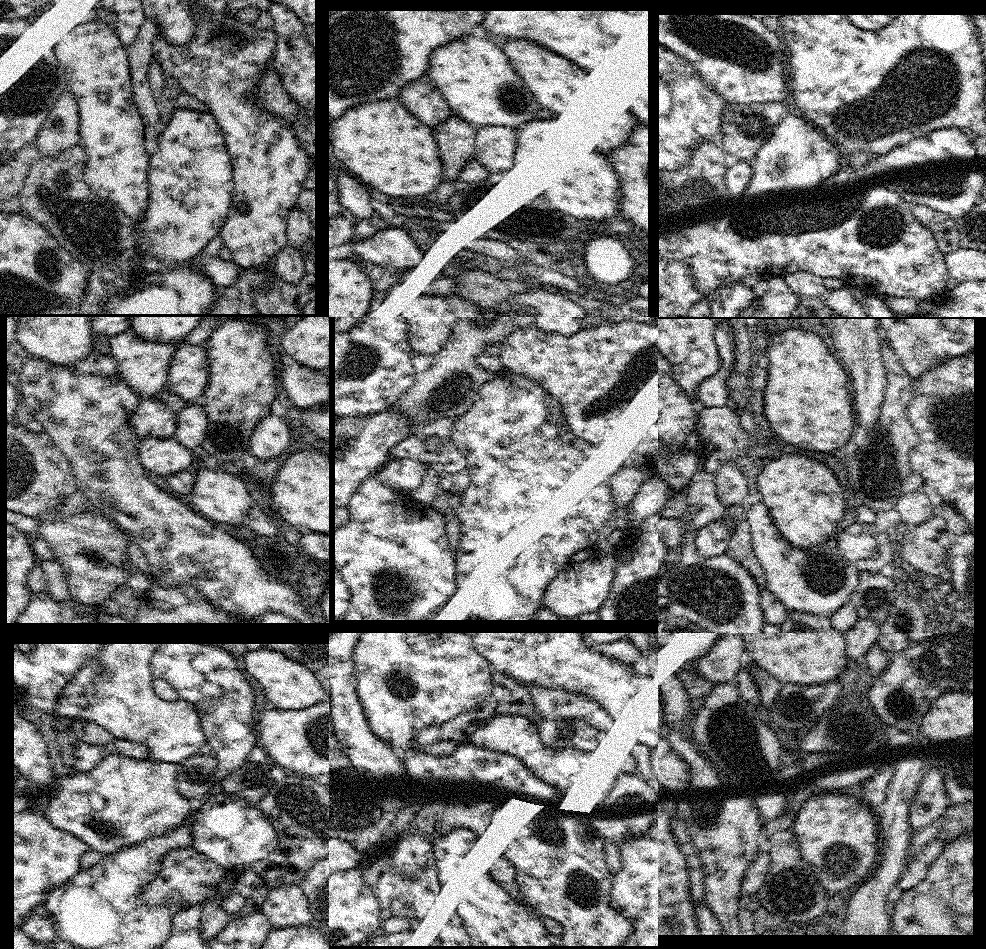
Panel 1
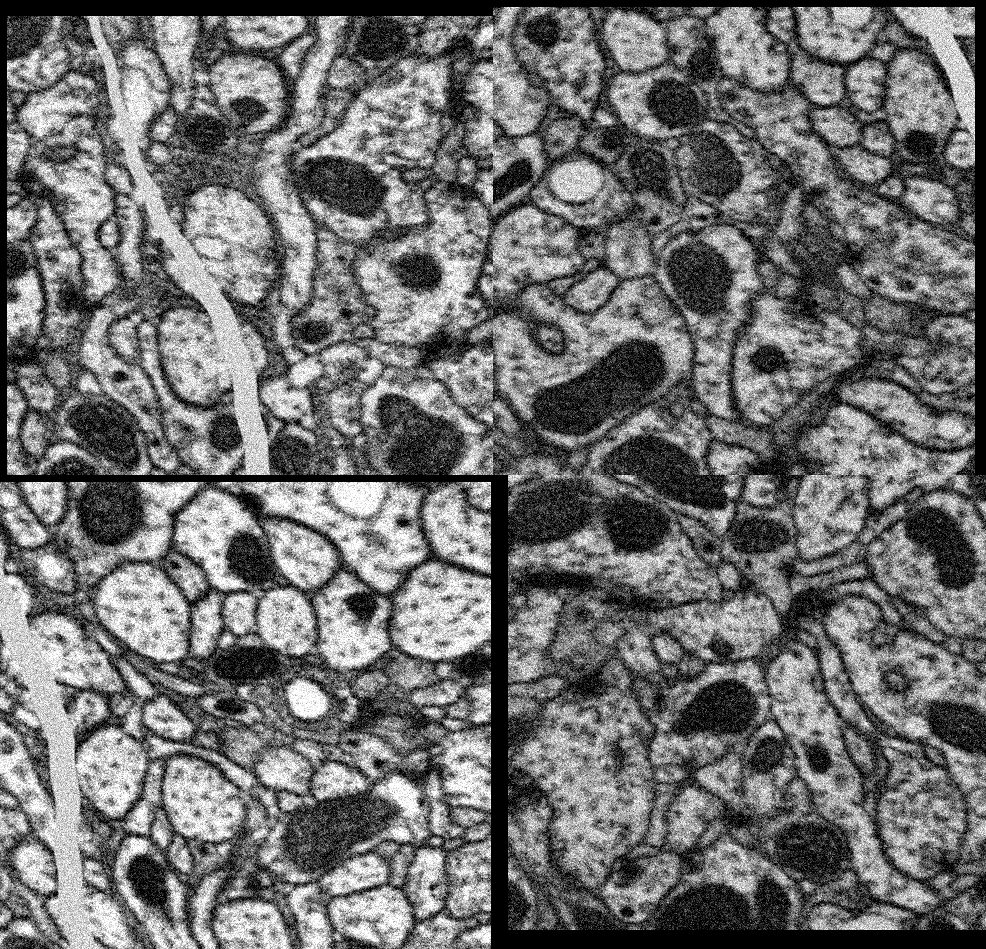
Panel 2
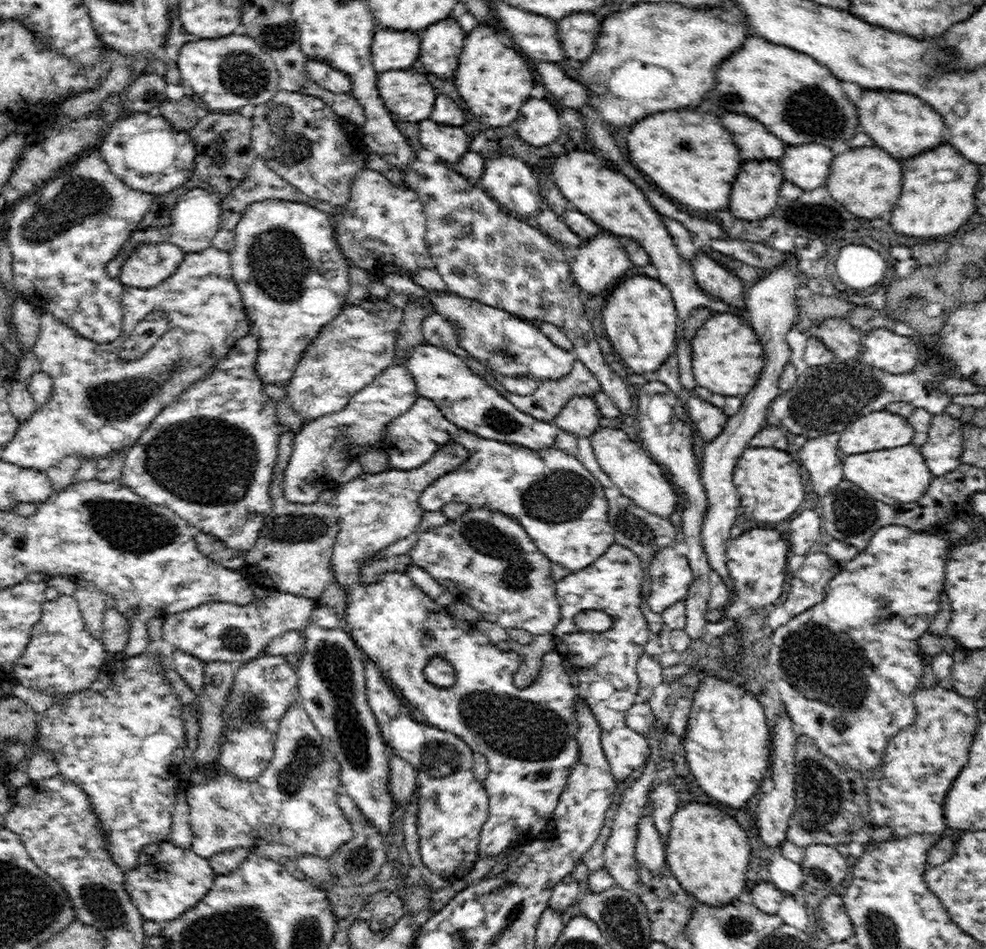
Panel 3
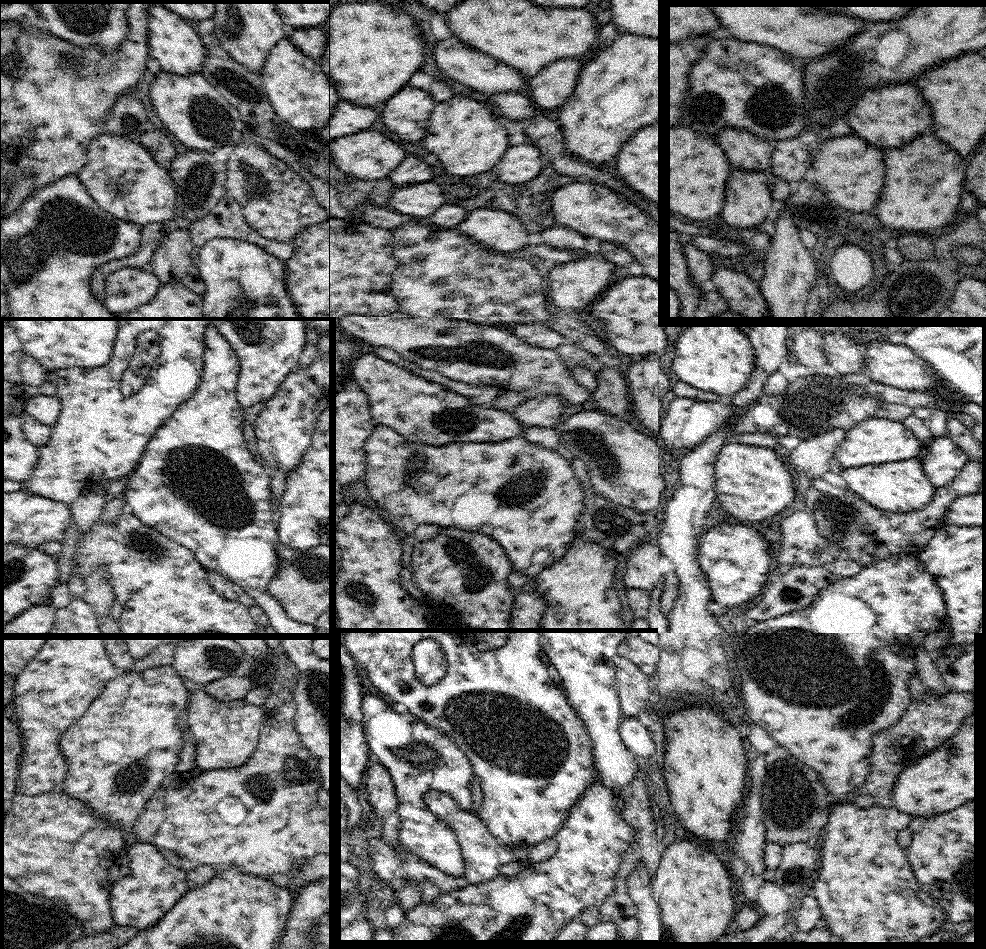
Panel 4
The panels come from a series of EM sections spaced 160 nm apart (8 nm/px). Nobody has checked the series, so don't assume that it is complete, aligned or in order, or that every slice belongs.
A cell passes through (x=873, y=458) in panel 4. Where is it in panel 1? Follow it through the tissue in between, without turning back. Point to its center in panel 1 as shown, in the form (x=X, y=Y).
(x=958, y=714)

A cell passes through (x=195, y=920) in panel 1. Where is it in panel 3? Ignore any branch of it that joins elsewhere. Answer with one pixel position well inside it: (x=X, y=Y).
(x=101, y=405)

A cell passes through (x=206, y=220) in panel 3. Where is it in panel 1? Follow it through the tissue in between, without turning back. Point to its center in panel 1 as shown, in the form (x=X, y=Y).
(x=287, y=905)

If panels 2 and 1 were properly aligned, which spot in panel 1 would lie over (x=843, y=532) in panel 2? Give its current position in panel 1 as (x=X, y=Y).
(x=449, y=811)

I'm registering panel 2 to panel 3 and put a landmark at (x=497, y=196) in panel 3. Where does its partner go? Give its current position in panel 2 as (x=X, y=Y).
(x=922, y=217)

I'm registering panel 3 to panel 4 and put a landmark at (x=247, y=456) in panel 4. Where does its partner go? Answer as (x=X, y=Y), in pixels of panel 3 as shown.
(x=262, y=422)

